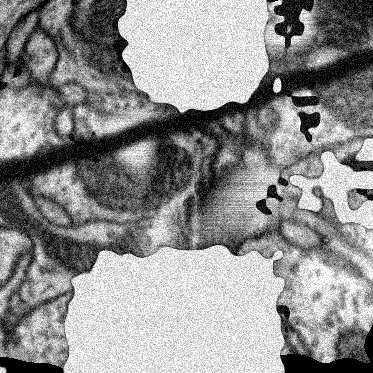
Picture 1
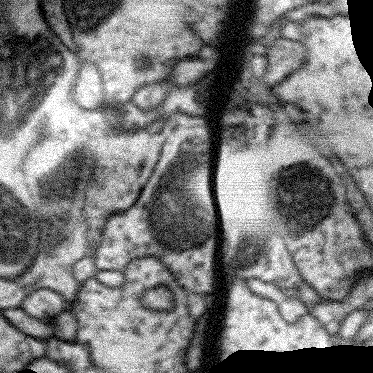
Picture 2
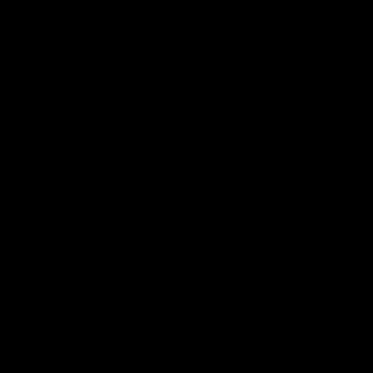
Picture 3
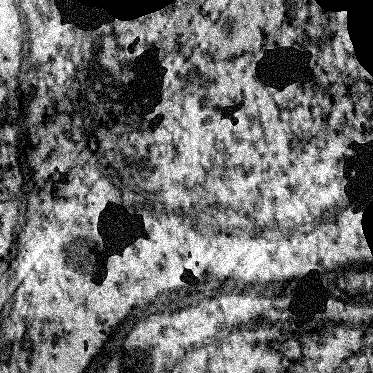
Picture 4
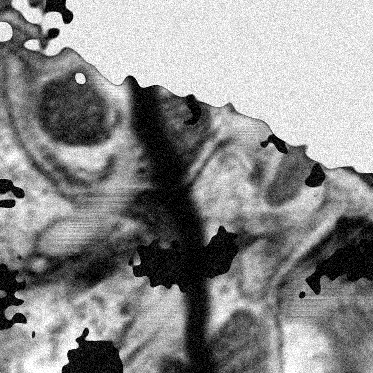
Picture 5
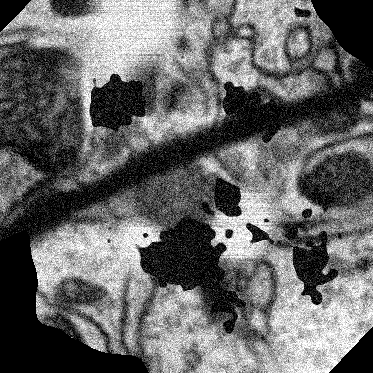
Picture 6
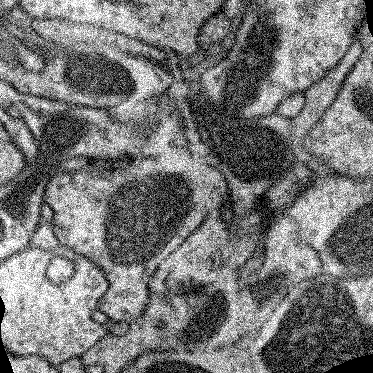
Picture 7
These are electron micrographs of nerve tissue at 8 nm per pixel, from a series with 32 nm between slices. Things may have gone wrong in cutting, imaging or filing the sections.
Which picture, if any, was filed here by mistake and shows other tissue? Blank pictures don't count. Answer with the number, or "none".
4

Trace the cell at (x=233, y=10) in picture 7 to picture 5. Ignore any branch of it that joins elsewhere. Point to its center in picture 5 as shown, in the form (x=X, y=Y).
(x=35, y=265)

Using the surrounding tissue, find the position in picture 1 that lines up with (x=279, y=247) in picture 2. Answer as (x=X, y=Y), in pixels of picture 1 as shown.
(x=64, y=286)

